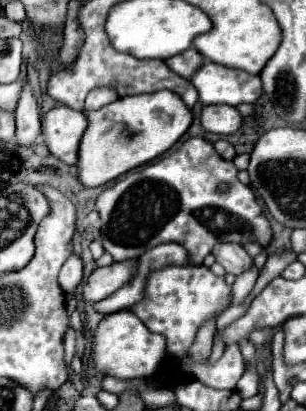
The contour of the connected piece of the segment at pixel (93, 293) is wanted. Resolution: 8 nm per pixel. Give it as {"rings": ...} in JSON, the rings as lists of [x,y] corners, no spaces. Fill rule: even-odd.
{"rings":[[[137,260],[133,262],[113,262],[111,266],[97,268],[89,282],[83,286],[83,298],[99,302],[111,296],[115,290],[125,286],[137,274]]]}

